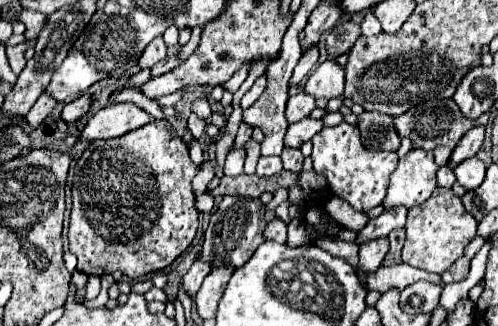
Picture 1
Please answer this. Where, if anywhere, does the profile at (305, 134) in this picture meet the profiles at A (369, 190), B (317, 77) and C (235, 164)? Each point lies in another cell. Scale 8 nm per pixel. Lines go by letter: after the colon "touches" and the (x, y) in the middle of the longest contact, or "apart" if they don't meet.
A: touches (315, 133)
B: apart
C: apart

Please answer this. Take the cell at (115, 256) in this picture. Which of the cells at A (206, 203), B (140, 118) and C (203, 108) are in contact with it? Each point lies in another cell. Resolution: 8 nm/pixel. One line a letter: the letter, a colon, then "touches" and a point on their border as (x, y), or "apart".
A: touches (195, 207)
B: touches (122, 134)
C: apart

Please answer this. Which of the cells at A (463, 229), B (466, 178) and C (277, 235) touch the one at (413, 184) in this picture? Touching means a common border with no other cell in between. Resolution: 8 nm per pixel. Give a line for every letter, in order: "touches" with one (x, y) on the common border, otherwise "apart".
A: touches (425, 200)
B: apart
C: apart

